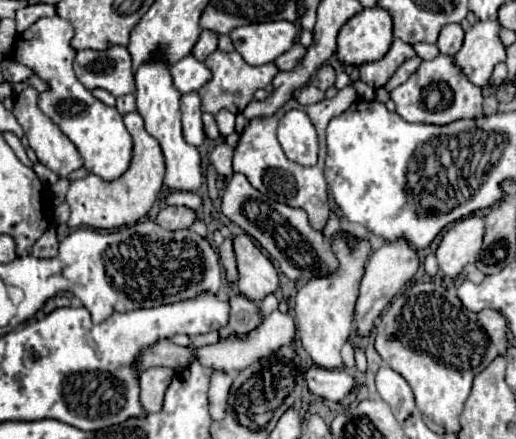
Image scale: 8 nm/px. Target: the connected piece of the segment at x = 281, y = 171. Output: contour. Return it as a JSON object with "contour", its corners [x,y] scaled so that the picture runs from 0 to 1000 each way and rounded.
{"contour":[[[562,226],[539,257],[531,257],[519,271],[492,271],[481,280],[481,289],[473,294],[473,303],[465,308],[465,326],[453,344],[453,394],[469,394],[477,399],[477,408],[484,412],[484,421],[492,431],[500,431],[508,444],[562,467],[562,472],[581,472],[597,485],[597,503],[612,526],[624,526],[632,503],[636,503],[636,485],[640,485],[640,467],[636,467],[636,421],[628,408],[628,380],[624,380],[624,362],[620,371],[612,371],[609,380],[585,380],[570,367],[562,367],[539,317],[535,317],[535,285],[547,271],[550,257],[558,257],[562,248],[585,248],[585,239],[574,226]]]}

